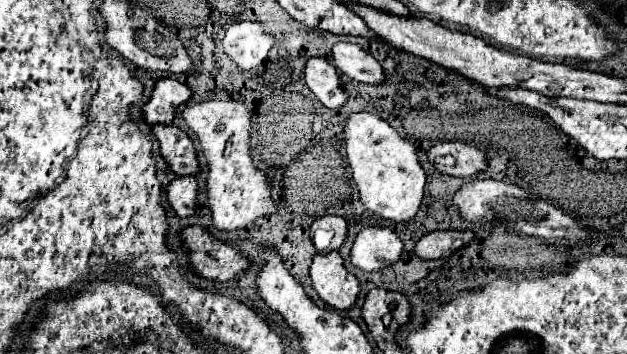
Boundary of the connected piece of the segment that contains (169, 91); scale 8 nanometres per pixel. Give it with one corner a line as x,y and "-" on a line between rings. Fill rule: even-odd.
160,78
154,94
144,106
144,118
148,124
172,124
174,108
186,104
192,98
192,88
176,78

